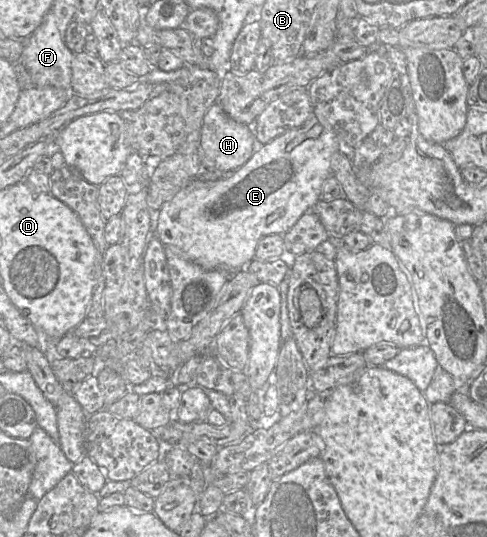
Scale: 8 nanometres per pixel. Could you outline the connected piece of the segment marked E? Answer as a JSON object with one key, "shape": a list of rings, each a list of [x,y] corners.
{"shape":[[[311,113],[311,117],[303,126],[290,130],[276,137],[269,143],[259,146],[252,157],[229,176],[211,181],[204,181],[194,177],[171,200],[166,202],[159,211],[157,236],[164,245],[173,245],[179,248],[191,261],[203,269],[221,269],[230,274],[234,274],[254,259],[257,245],[263,237],[268,235],[284,235],[295,225],[304,213],[310,211],[317,201],[320,200],[323,183],[332,174],[331,157],[336,151],[342,148],[338,136],[333,131],[327,130],[318,122],[315,115]]]}

